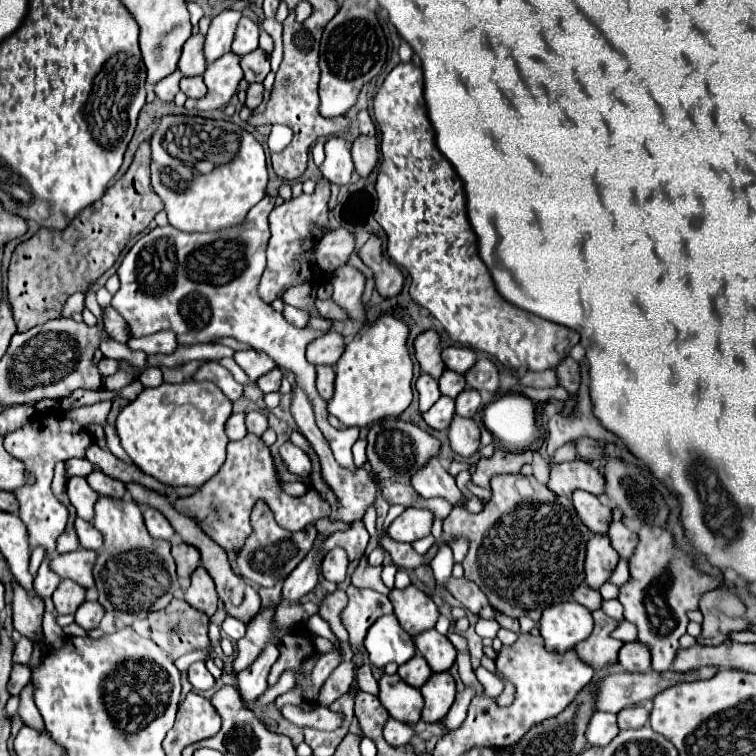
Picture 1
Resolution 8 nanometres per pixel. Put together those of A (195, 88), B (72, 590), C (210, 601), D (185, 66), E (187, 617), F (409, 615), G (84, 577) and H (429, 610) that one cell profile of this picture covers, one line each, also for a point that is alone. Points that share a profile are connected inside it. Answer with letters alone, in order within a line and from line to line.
A
B
C
D
E
F H
G

